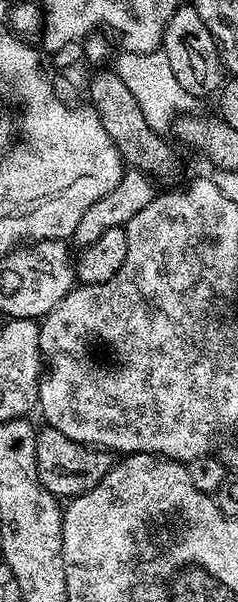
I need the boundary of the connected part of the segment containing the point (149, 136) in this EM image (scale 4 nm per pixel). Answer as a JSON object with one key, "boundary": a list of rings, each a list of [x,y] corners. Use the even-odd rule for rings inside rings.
{"boundary":[[[114,70],[96,72],[88,84],[88,96],[91,107],[95,108],[102,126],[106,126],[106,134],[114,142],[114,146],[124,158],[125,165],[131,166],[139,172],[145,172],[153,181],[172,180],[180,172],[180,160],[176,152],[164,141],[165,137],[155,132],[142,118],[142,110],[134,94],[126,87],[126,82]]]}

